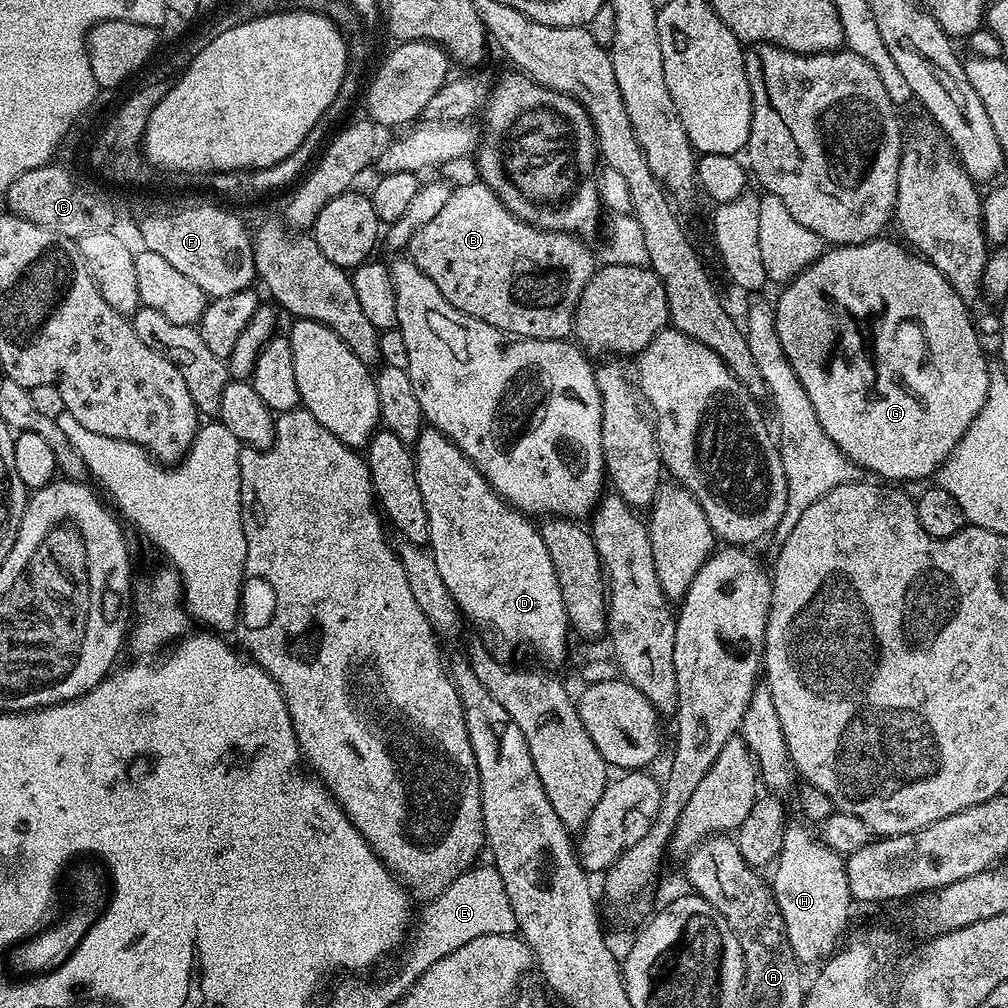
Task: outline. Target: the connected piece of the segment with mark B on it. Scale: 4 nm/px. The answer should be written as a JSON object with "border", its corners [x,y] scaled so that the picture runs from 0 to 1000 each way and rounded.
{"border":[[[471,182],[449,189],[434,214],[411,232],[404,253],[438,288],[442,300],[454,308],[518,337],[563,337],[568,332],[567,316],[573,296],[593,265],[589,250],[575,239],[578,237],[574,233],[545,230],[516,217],[483,183]]]}

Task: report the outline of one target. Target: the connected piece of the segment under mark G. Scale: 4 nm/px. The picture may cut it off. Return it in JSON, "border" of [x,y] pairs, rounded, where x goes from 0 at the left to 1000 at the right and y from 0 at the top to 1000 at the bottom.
{"border":[[[877,237],[859,238],[854,242],[831,242],[814,249],[807,262],[801,262],[791,274],[775,285],[778,287],[775,288],[774,295],[768,298],[768,314],[772,339],[775,340],[779,355],[802,392],[811,419],[835,451],[851,465],[866,468],[869,471],[866,473],[877,478],[913,476],[916,472],[924,473],[936,460],[970,407],[980,397],[982,366],[980,357],[976,354],[976,345],[972,342],[972,333],[960,314],[961,303],[948,291],[946,284],[942,284],[942,280],[938,280],[934,270],[916,254],[902,248],[896,241],[888,242],[885,238]]]}

